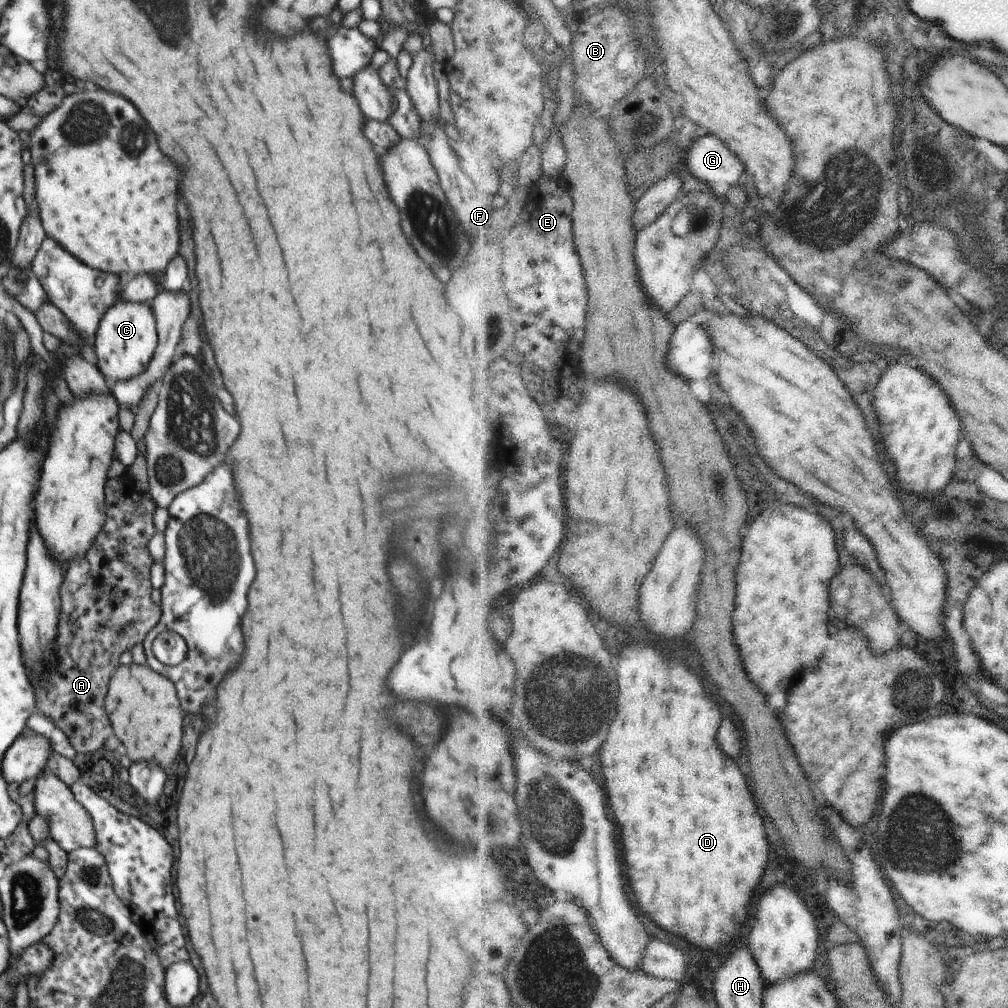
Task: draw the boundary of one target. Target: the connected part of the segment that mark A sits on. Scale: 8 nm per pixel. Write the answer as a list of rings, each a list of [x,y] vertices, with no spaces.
[[[111,477],[106,480],[105,504],[107,520],[93,541],[93,546],[83,557],[70,559],[64,564],[64,579],[59,589],[61,608],[53,644],[57,663],[48,663],[43,674],[29,678],[37,712],[54,721],[56,728],[64,732],[70,745],[80,754],[104,748],[104,741],[113,734],[105,710],[109,681],[120,666],[121,654],[142,644],[147,633],[161,618],[161,608],[151,600],[153,588],[150,579],[153,562],[147,550],[148,542],[156,534],[153,515],[158,507],[149,492],[136,490],[133,482],[128,480],[112,480]]]

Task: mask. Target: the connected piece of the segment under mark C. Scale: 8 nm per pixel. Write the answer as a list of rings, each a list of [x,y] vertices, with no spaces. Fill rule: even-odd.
[[[118,299],[100,318],[92,346],[95,349],[97,368],[114,384],[118,380],[141,374],[150,363],[157,343],[156,320],[150,305]]]

